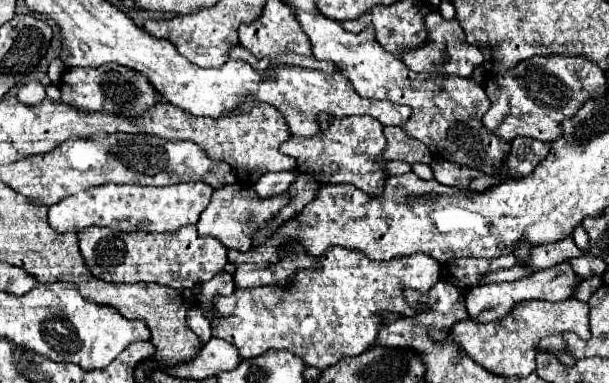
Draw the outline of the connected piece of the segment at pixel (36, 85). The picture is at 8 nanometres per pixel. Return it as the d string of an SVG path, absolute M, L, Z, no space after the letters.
M31 81L17 91L17 99L27 107L35 107L45 99L45 87L39 81Z

